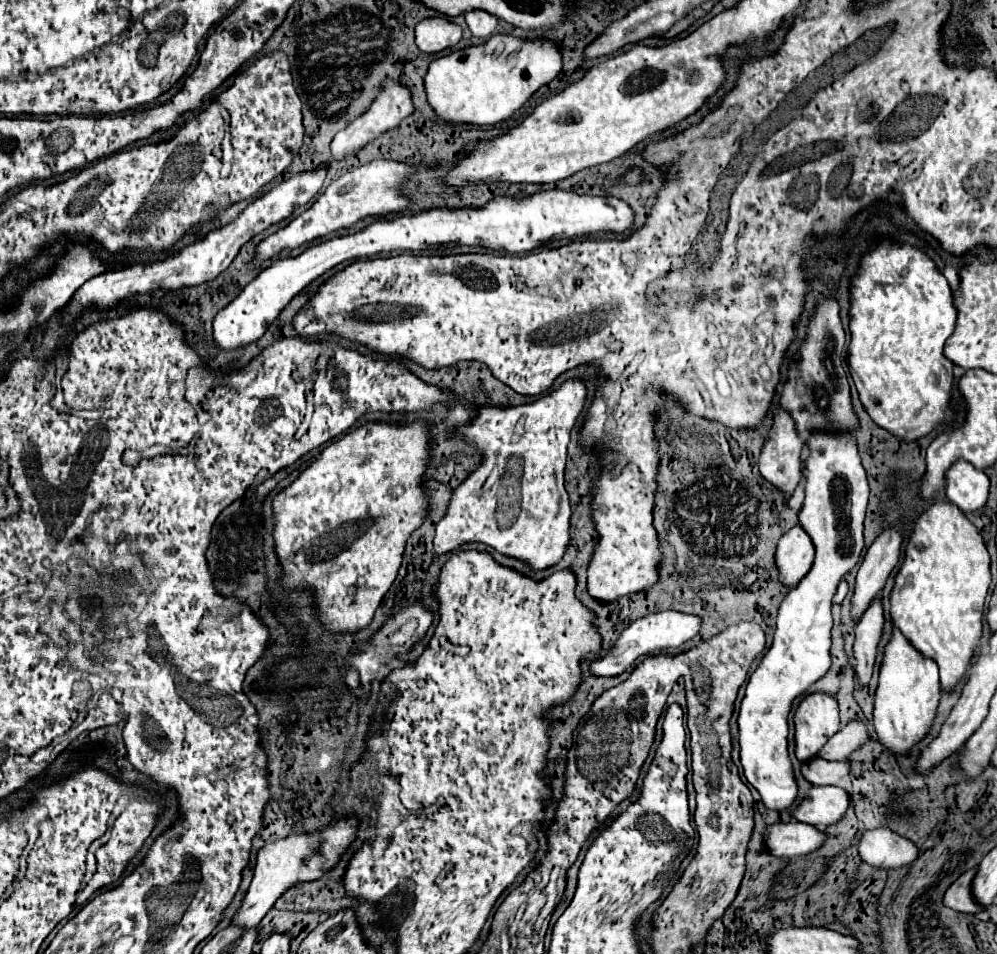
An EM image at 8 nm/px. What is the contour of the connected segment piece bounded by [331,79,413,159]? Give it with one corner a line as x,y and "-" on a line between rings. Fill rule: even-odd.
387,79
383,81
381,85
381,91
379,95
375,97
375,101
369,105
369,109
359,115
353,123
349,123
343,131
339,131
331,143
331,153
335,159
341,159
345,155
351,155
351,153
357,153
361,147
365,147
369,141
373,141
375,137
379,137
381,133
393,129
399,125
399,121
407,115
413,113
413,101
411,101
411,91
407,91
407,87
399,85
399,81
393,81
393,79

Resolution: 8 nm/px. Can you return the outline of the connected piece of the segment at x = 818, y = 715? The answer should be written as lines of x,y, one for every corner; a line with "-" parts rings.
825,691
809,693
797,707
795,717
795,757
809,761
839,731
839,709
835,697

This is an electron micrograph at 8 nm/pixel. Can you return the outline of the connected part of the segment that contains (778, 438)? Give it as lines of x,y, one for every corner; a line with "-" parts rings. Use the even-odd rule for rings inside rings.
775,405
771,409
771,417
773,417
773,425
769,429
769,437
761,447
761,455
759,455
759,473
769,485
775,485
775,489
781,489
781,493
785,495
783,501
787,503
801,479
803,439
795,429
795,421
791,421
791,415
787,413
787,409
783,409
781,405

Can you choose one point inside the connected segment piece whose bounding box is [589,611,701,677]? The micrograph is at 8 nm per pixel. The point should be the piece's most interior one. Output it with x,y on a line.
667,629

